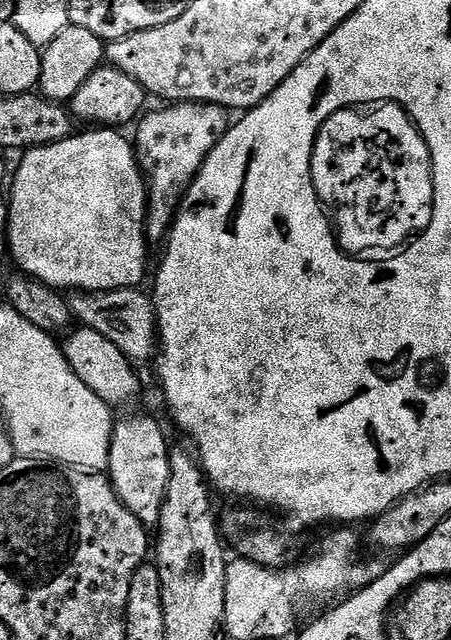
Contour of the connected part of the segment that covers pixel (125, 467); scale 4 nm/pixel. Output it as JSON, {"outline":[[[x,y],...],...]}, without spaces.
{"outline":[[[134,413],[131,417],[124,418],[123,421],[121,418],[114,422],[108,470],[110,484],[113,485],[118,498],[136,515],[136,519],[140,519],[140,523],[147,527],[157,526],[160,513],[164,507],[164,499],[168,491],[168,479],[170,478],[171,448],[171,442],[166,442],[166,433],[162,430],[161,423],[146,413]]]}

